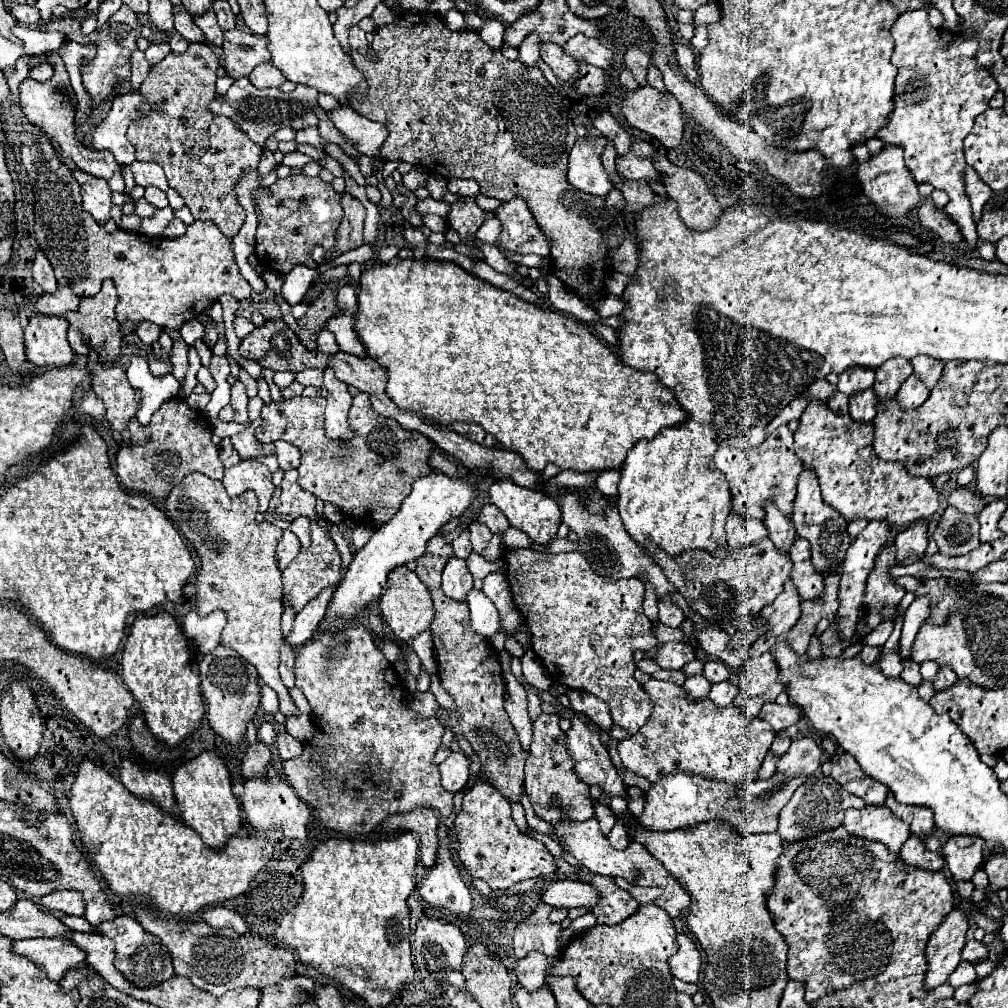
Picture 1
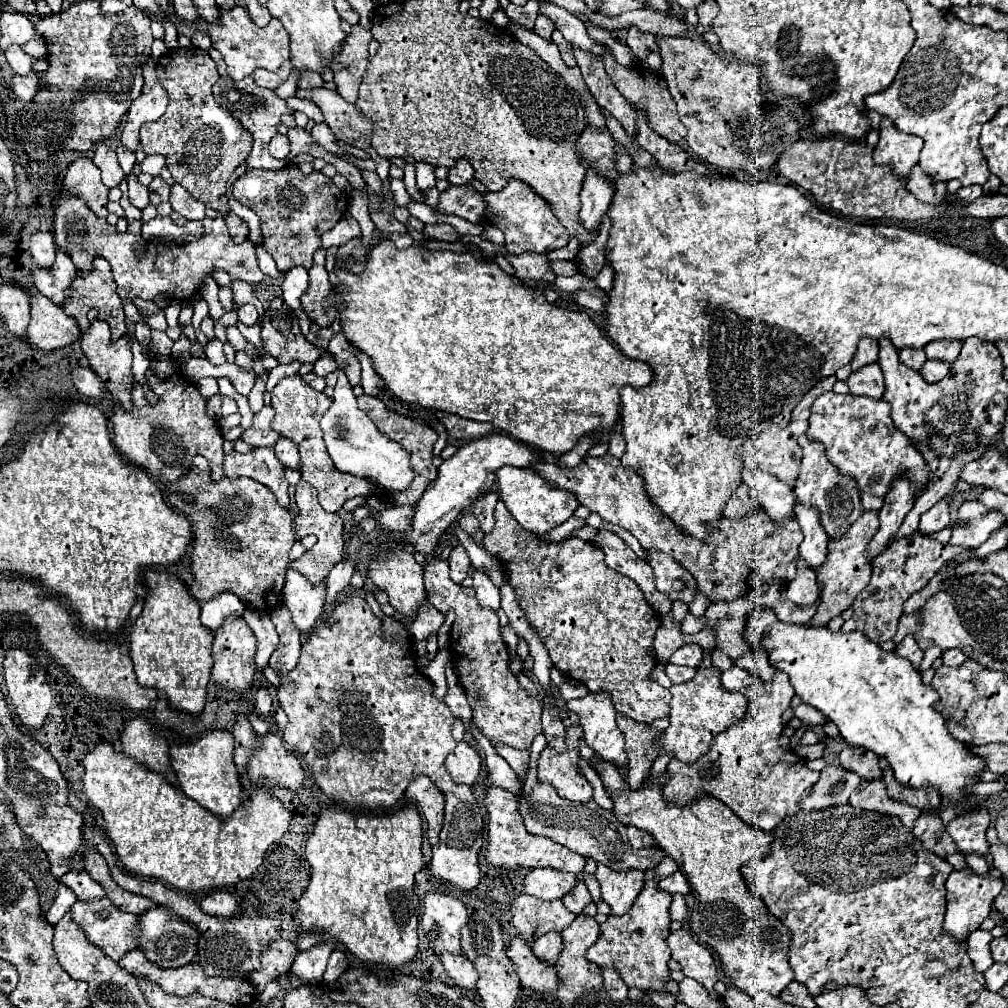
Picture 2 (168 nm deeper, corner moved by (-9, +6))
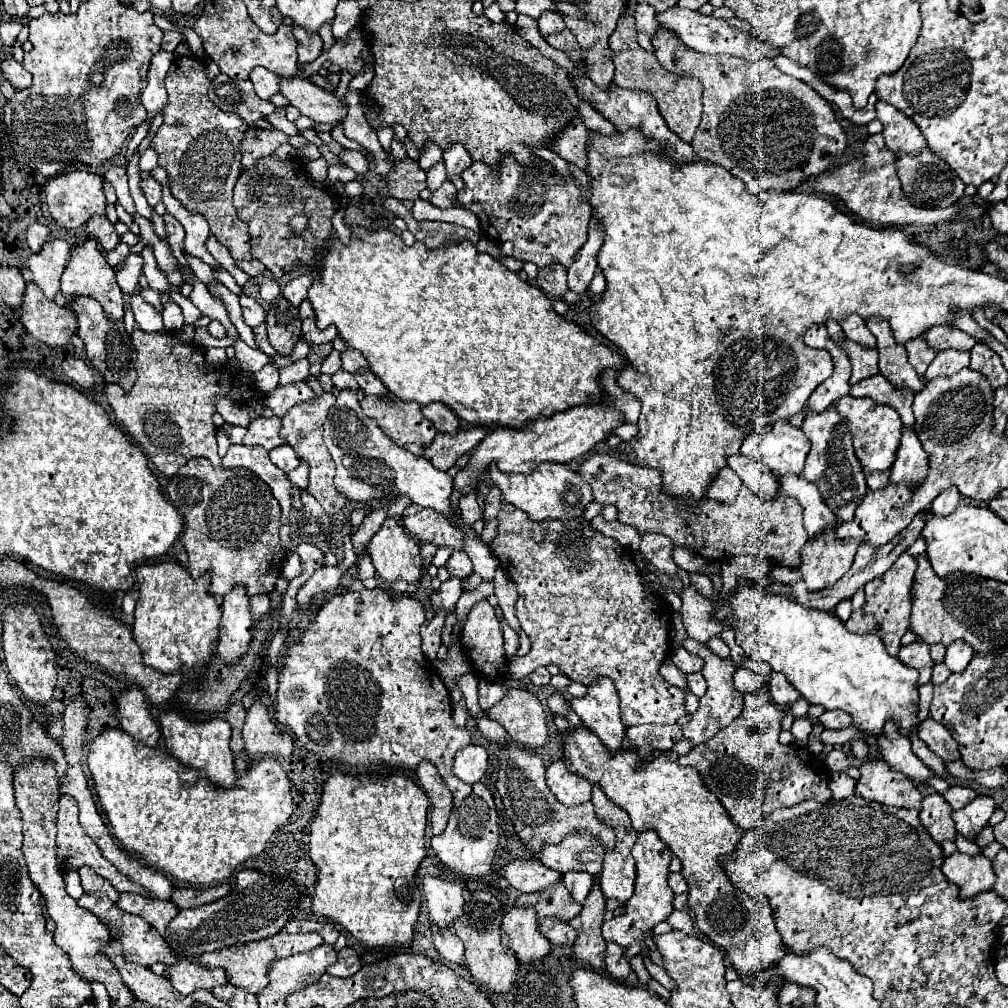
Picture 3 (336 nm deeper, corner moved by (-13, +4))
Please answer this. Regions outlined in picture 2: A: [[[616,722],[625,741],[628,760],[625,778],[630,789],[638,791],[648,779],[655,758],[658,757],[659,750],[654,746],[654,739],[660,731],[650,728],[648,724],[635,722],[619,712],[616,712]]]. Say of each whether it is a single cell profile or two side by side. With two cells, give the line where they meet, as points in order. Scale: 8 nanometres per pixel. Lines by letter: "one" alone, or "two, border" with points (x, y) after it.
A: one

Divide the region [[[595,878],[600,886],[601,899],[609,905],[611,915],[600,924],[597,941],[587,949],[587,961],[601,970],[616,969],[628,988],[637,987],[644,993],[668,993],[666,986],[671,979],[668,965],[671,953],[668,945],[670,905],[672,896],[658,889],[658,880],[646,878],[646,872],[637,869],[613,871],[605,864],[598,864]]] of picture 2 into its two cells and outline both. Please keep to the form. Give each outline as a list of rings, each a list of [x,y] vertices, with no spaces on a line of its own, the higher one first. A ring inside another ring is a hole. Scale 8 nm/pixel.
[[[598,864],[595,878],[600,886],[601,899],[609,905],[611,914],[625,915],[643,891],[646,872],[637,869],[613,871],[605,864]]]
[[[645,878],[643,891],[625,915],[609,915],[604,923],[600,924],[600,934],[597,941],[587,949],[587,961],[597,965],[601,970],[616,969],[621,980],[628,988],[637,987],[644,993],[668,993],[666,986],[671,979],[671,970],[668,965],[671,953],[668,945],[670,905],[672,896],[666,891],[658,889],[658,880]]]

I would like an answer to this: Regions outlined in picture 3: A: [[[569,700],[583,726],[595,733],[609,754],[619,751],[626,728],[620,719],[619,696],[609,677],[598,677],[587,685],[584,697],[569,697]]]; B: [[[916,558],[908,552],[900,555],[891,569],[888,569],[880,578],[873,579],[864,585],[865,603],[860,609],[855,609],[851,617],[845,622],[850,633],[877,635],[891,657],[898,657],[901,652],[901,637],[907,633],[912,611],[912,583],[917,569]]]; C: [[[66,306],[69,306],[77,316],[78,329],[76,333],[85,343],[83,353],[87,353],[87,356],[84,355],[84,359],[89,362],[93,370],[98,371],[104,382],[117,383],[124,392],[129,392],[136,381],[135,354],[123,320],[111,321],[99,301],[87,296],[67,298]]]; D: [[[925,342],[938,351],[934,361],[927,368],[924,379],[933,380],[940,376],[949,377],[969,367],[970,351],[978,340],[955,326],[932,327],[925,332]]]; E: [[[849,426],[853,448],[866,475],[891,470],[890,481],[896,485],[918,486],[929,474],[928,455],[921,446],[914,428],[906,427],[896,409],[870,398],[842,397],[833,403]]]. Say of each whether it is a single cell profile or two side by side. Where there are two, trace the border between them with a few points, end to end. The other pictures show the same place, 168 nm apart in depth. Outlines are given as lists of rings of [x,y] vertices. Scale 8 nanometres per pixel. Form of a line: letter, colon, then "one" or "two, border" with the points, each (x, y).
A: one
B: one
C: one
D: two, border (938, 352), (949, 348), (967, 350), (969, 352)
E: two, border (903, 423), (899, 445), (895, 452), (895, 458), (889, 467), (890, 469)

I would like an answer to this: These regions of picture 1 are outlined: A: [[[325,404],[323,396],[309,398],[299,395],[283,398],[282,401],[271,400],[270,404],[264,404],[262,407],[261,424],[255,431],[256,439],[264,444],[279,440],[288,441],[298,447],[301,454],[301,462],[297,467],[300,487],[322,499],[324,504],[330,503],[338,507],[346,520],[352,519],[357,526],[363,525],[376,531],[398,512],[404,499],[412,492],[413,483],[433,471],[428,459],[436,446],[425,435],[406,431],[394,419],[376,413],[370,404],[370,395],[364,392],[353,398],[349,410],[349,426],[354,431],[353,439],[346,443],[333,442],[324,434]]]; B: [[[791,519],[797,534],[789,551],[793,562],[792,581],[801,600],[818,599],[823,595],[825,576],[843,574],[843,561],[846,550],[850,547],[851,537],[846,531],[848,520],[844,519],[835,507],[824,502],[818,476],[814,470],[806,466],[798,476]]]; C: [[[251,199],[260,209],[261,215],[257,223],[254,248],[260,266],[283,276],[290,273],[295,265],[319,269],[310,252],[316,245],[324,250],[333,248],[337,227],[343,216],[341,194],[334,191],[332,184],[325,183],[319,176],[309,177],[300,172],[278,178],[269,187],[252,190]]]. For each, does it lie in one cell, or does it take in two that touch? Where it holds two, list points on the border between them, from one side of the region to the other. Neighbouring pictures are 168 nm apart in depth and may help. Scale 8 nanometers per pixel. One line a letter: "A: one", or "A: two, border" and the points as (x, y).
A: one
B: two, border (797, 536), (802, 536), (808, 541), (810, 560), (813, 566), (824, 576)
C: one

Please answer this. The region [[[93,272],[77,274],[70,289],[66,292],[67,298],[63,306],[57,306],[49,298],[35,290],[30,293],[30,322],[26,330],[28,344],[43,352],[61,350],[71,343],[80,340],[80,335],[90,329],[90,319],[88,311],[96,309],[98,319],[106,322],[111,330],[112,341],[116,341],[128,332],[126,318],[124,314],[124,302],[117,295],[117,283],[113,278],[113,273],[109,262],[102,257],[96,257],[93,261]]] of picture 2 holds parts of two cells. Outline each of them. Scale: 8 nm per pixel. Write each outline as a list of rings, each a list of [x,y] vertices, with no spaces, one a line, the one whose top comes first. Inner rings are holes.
[[[96,257],[96,260],[93,261],[93,265],[93,272],[80,272],[77,274],[77,278],[74,278],[70,289],[66,292],[67,298],[62,308],[65,314],[76,319],[81,334],[90,329],[88,311],[96,309],[98,319],[109,325],[112,341],[116,341],[128,332],[124,314],[124,302],[122,302],[122,299],[117,295],[117,283],[113,278],[109,262],[105,258]]]
[[[35,290],[30,293],[30,322],[26,330],[28,344],[43,352],[61,350],[80,340],[80,330],[74,317],[65,314],[49,298]]]

